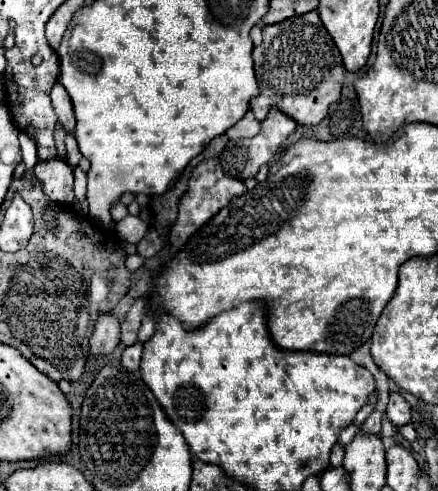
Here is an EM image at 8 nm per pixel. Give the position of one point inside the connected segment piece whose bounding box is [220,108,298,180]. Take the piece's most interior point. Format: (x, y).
(242, 159)

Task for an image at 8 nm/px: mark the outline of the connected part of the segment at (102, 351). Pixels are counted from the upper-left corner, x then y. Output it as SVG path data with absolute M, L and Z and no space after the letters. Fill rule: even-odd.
M100 314L90 336L90 356L108 356L120 344L120 322L112 314Z

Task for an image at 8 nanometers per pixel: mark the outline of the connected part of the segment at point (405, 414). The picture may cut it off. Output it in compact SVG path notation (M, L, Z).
M390 392L390 402L386 406L386 416L394 426L404 426L410 422L410 404L396 392Z

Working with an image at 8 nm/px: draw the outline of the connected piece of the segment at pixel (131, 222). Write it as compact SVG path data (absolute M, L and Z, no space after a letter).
M128 214L124 220L120 220L120 222L116 224L116 234L118 234L122 240L130 242L130 244L138 244L140 238L146 234L146 230L148 230L148 224L142 222L140 216L130 216L130 214Z

